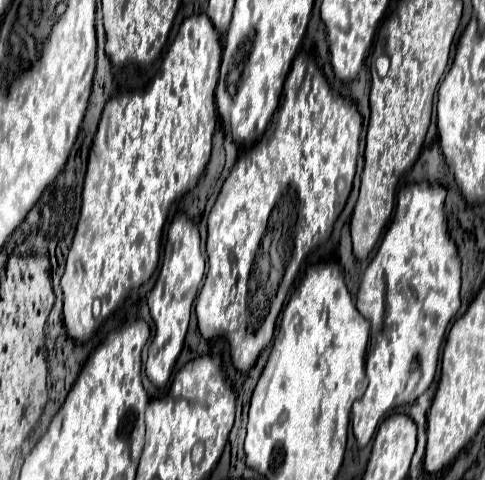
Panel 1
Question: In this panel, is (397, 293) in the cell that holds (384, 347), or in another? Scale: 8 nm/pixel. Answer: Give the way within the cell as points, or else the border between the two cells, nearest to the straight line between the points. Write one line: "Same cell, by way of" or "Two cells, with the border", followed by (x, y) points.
Same cell, by way of (390, 320)

